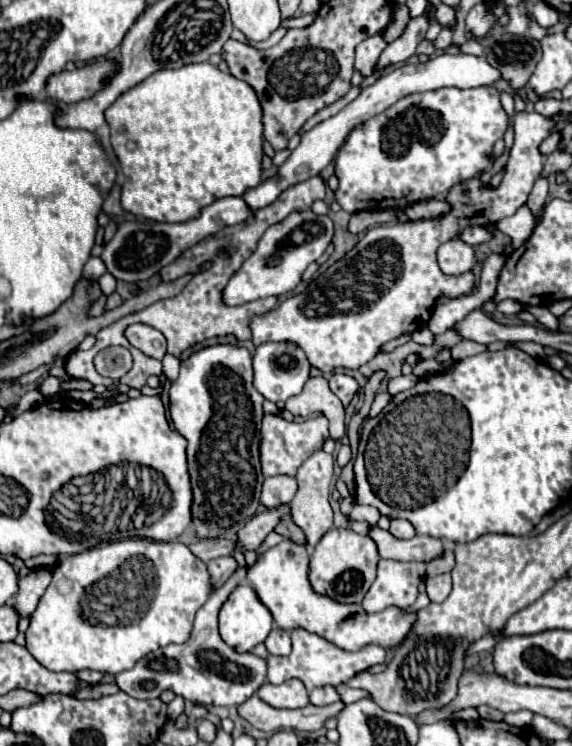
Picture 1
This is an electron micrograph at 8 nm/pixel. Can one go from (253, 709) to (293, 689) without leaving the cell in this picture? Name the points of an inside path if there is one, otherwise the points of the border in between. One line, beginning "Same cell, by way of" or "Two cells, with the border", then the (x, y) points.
Two cells, with the border (256, 695), (258, 695), (264, 702), (266, 702), (266, 704), (269, 704), (270, 706), (279, 709), (304, 708), (304, 706), (307, 706), (310, 703)

